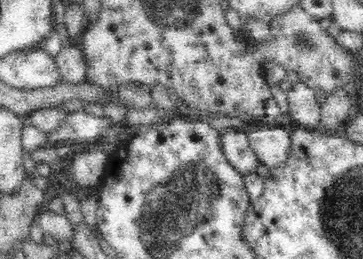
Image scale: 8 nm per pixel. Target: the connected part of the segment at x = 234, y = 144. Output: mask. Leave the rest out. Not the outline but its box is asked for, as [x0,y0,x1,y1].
[221,127,259,176]

